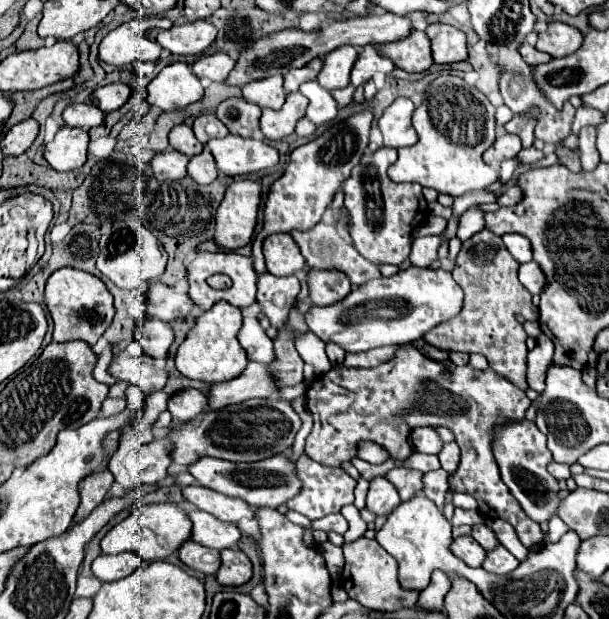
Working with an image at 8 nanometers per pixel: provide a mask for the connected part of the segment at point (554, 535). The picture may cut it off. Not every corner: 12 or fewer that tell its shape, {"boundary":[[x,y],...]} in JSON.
{"boundary":[[556,516],[550,520],[548,540],[558,540],[568,526]]}

